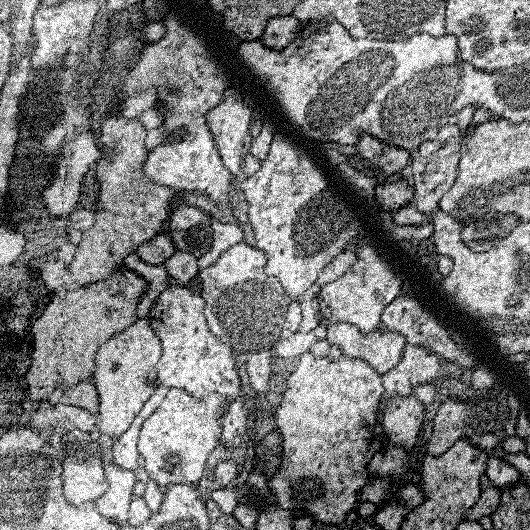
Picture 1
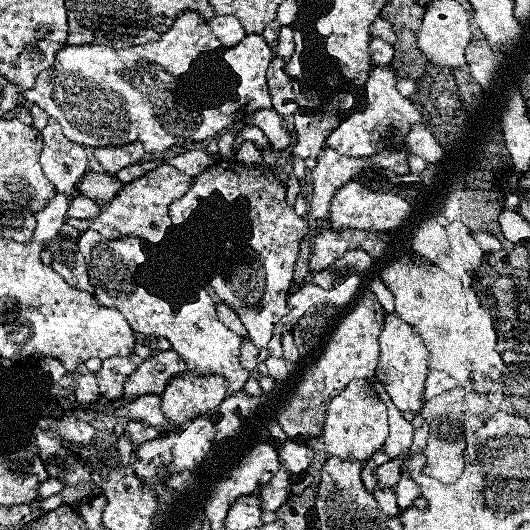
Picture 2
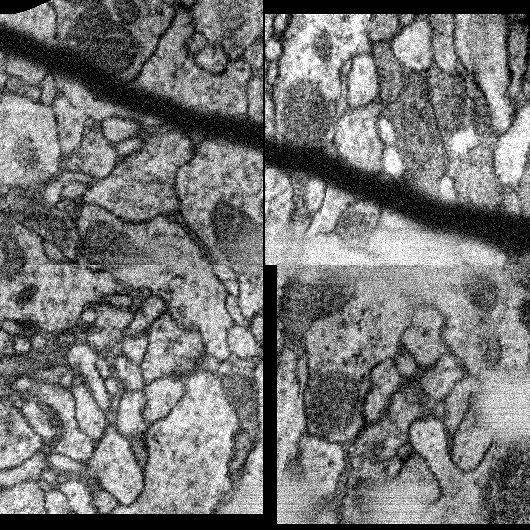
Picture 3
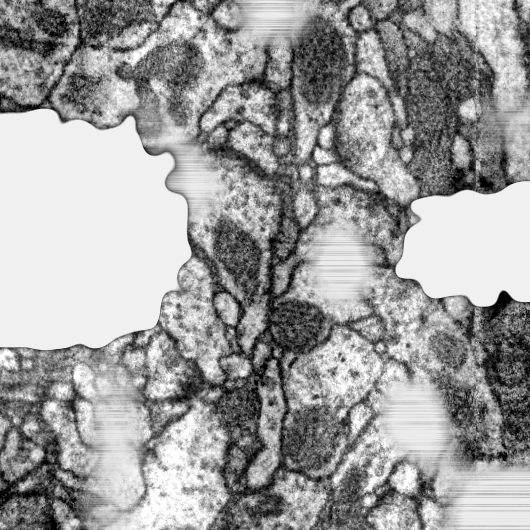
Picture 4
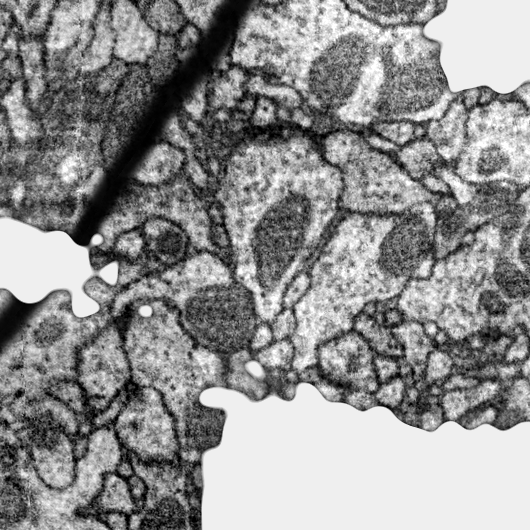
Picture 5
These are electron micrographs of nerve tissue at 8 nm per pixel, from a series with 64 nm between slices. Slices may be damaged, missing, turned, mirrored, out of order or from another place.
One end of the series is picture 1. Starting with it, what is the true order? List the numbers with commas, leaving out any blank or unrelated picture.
1, 2, 5, 3, 4

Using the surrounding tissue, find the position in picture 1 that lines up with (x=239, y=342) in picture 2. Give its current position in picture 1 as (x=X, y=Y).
(x=322, y=296)

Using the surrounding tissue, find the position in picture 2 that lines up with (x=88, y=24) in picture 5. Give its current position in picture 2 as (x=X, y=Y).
(x=488, y=35)

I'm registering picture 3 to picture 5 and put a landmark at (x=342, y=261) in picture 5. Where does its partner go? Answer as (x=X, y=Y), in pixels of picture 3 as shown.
(x=176, y=260)

